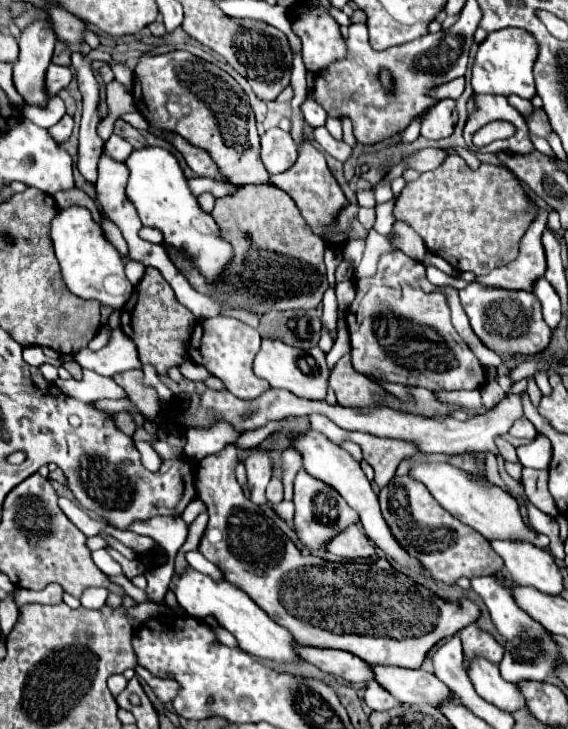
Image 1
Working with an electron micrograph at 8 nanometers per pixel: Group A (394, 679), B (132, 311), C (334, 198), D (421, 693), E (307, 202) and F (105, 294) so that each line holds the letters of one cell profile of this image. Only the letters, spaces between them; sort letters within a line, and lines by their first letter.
A D
B
C E
F

